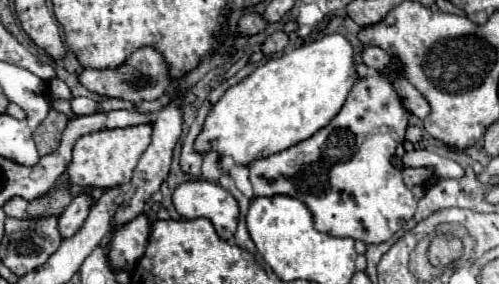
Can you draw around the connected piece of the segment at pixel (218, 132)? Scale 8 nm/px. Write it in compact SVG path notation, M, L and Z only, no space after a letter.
M341 33L319 37L309 45L297 47L281 57L273 57L265 65L257 67L245 83L237 83L237 87L229 87L229 91L225 91L225 95L217 101L217 107L209 113L203 133L197 137L197 151L217 151L219 159L223 155L231 155L239 165L249 165L255 159L289 149L323 129L341 111L357 81L353 47Z

